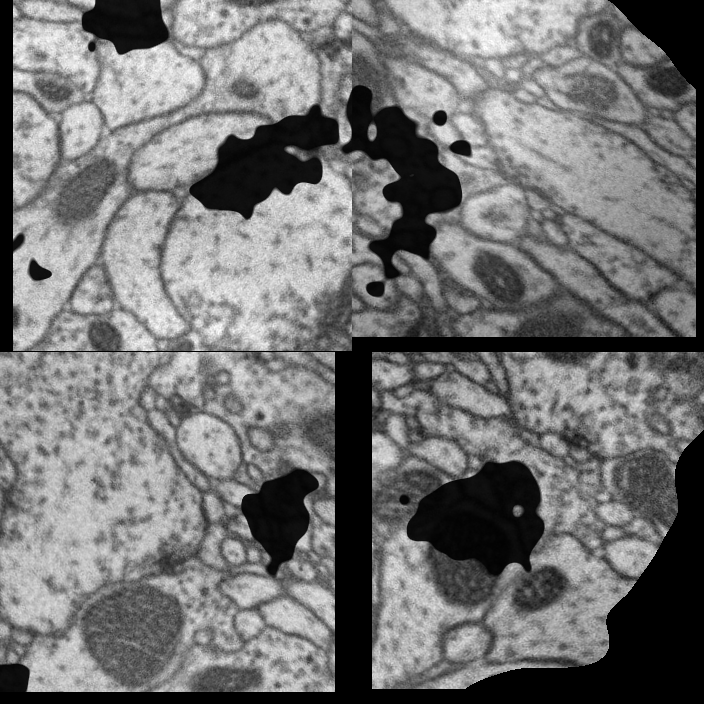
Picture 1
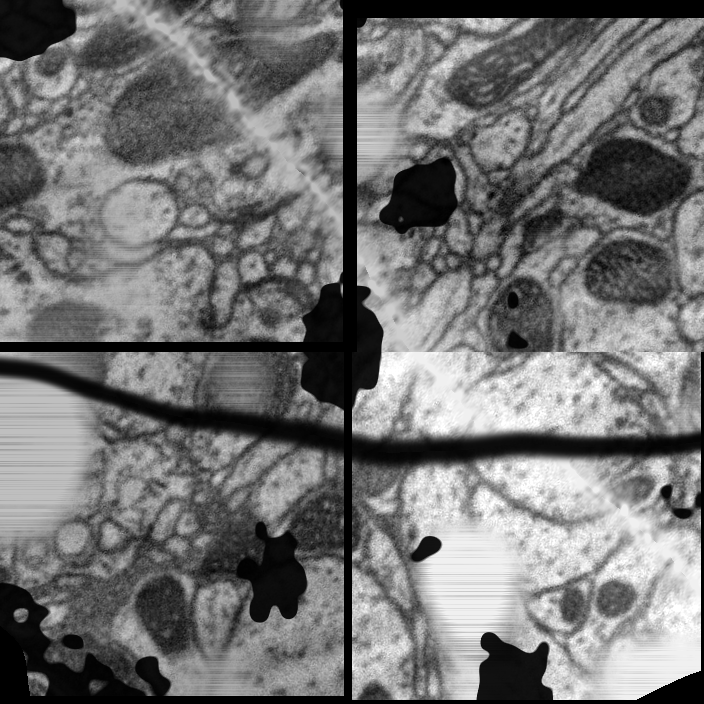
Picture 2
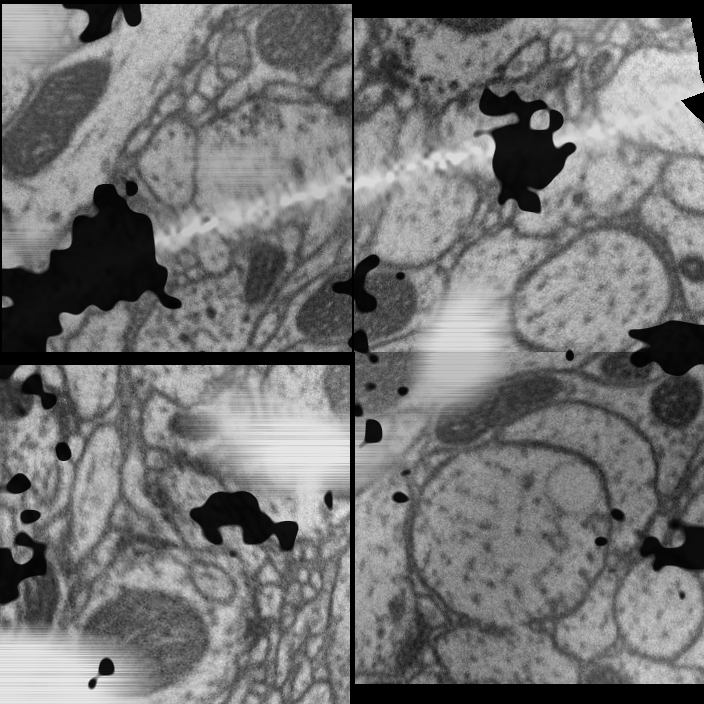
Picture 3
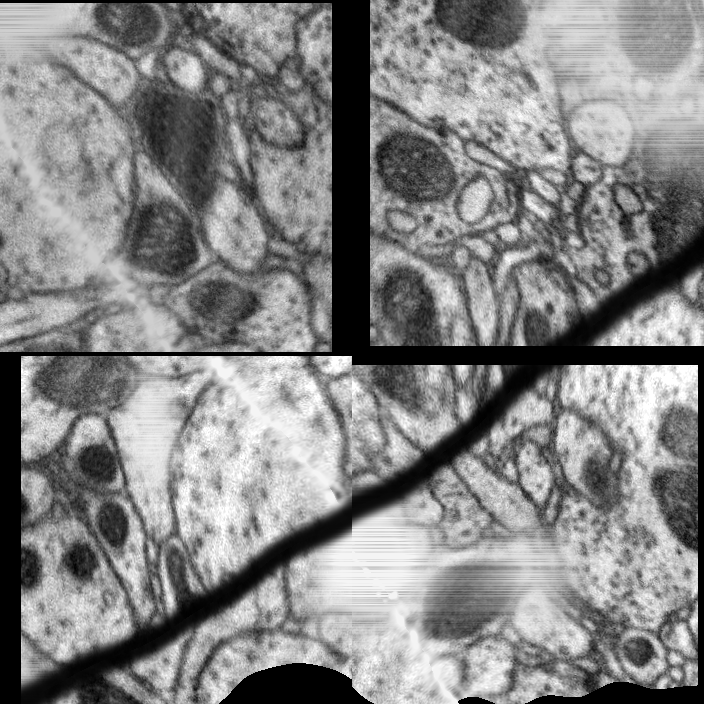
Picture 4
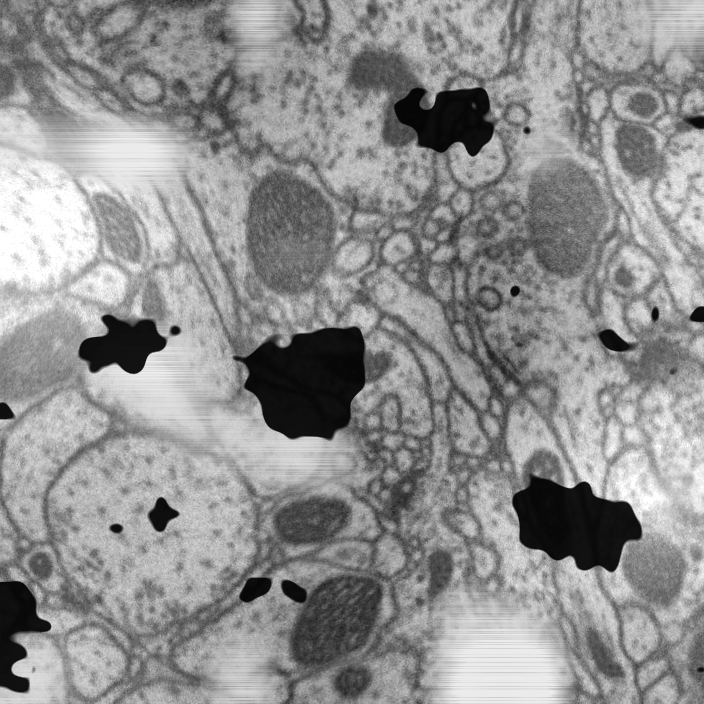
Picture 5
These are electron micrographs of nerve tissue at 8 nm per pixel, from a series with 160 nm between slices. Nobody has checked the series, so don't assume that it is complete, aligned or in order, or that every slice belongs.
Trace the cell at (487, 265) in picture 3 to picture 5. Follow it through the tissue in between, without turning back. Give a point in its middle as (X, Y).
(182, 317)

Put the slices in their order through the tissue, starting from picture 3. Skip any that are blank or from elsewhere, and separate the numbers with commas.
3, 1, 5, 2, 4

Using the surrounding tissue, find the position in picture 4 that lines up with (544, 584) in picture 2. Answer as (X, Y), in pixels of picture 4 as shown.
(123, 430)

